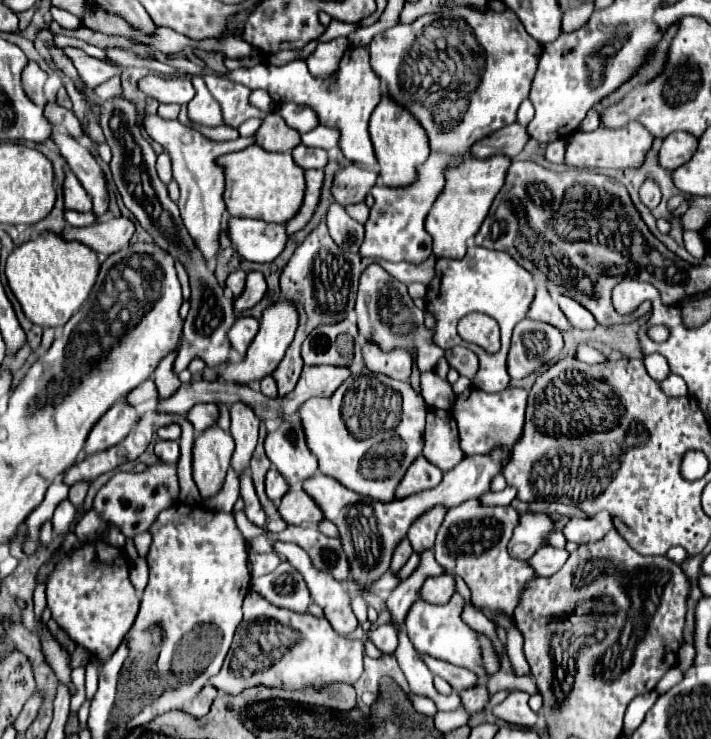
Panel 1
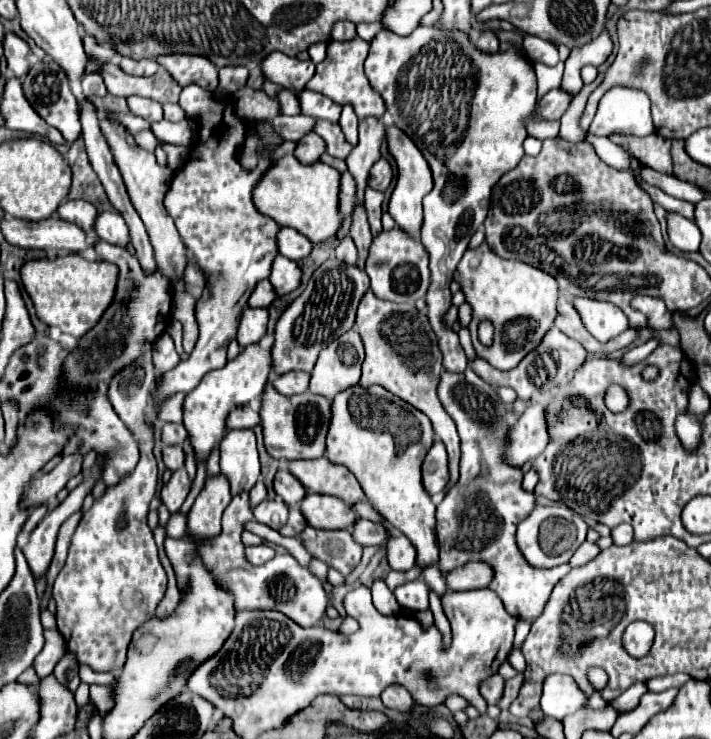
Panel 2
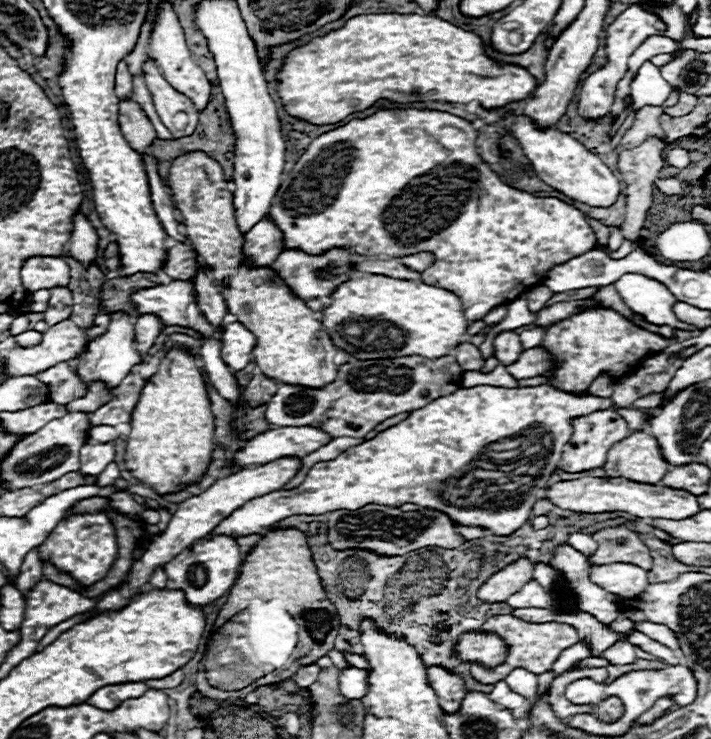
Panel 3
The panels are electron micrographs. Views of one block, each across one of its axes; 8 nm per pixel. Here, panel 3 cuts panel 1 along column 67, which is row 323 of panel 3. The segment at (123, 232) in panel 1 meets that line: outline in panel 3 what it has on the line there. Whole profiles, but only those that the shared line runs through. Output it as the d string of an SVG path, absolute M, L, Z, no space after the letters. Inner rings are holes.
M240 322L226 324L222 336L222 360L224 364L238 372L248 362L252 362L252 348L254 348L254 334L248 332Z

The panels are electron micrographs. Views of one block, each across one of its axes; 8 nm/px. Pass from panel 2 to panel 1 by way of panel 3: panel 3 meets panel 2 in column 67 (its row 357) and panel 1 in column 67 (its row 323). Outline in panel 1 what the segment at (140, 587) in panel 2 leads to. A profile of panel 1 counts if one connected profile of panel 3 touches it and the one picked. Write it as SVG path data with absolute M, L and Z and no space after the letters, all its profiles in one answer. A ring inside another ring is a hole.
M102 540L84 544L84 550L80 550L76 558L60 562L60 570L48 580L46 598L52 618L70 634L70 638L102 660L116 652L140 608L140 598L128 580L128 562L124 560L122 550L116 550Z

